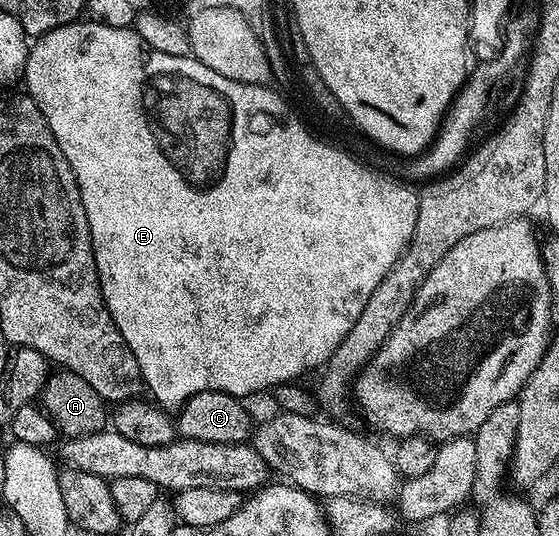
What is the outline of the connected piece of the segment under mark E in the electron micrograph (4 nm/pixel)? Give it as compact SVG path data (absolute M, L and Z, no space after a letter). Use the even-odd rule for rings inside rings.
M96 20L85 21L68 22L66 26L60 26L51 32L40 35L34 41L37 43L29 46L29 57L25 59L23 71L23 83L25 82L26 86L24 89L29 97L35 100L39 112L43 112L59 148L63 148L63 156L67 156L67 164L71 164L71 168L75 172L81 189L83 212L87 212L87 224L93 241L93 255L103 300L107 304L107 312L111 312L111 320L115 320L115 328L119 328L123 340L127 340L127 348L131 348L131 352L135 352L135 360L139 360L139 372L145 381L145 390L153 393L150 394L152 401L165 408L180 408L193 394L212 390L233 394L234 397L241 400L245 398L244 394L257 394L260 390L269 389L272 391L276 387L300 379L297 378L300 374L305 374L308 370L315 369L316 366L324 367L332 353L335 352L335 348L339 348L339 344L343 344L343 336L347 336L347 332L351 332L355 320L359 320L359 312L363 312L367 300L371 300L371 292L375 292L375 288L379 288L379 280L383 280L383 276L387 276L387 272L391 272L393 265L400 260L401 254L409 247L411 236L417 231L415 220L417 219L418 191L416 189L413 191L412 185L401 180L394 180L369 166L368 170L363 163L356 162L349 155L352 153L346 152L344 149L332 146L331 149L325 150L325 146L317 146L317 142L313 142L313 138L309 138L309 134L305 134L305 130L301 130L304 124L288 103L277 102L278 91L272 85L256 86L227 80L227 76L219 76L219 72L211 72L211 68L207 68L207 64L203 64L195 57L167 56L167 52L155 52L137 35L136 29L111 28Z

